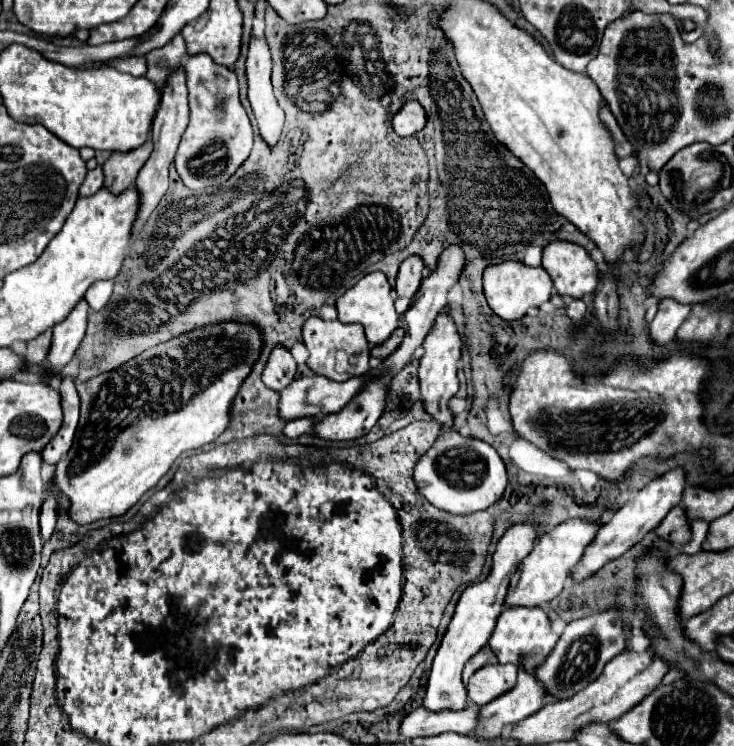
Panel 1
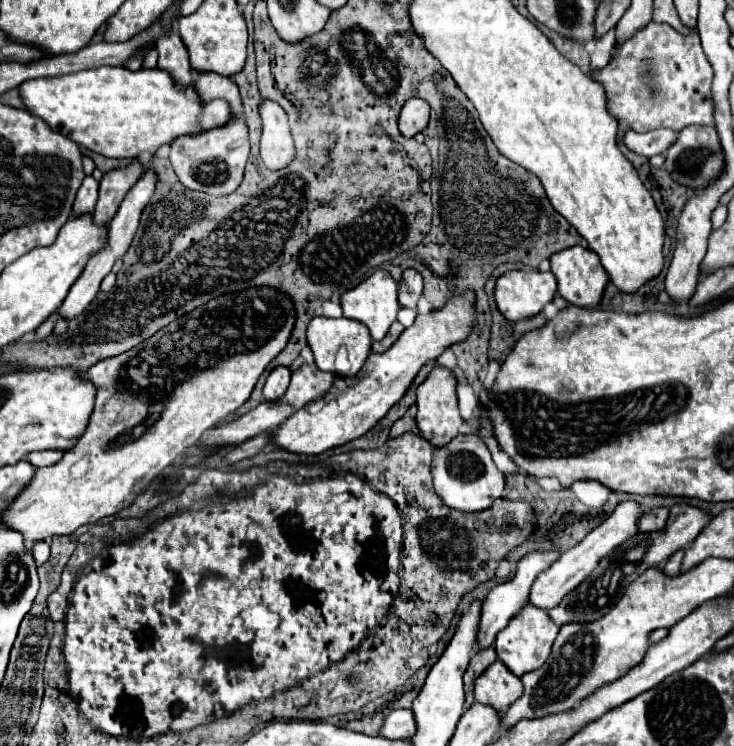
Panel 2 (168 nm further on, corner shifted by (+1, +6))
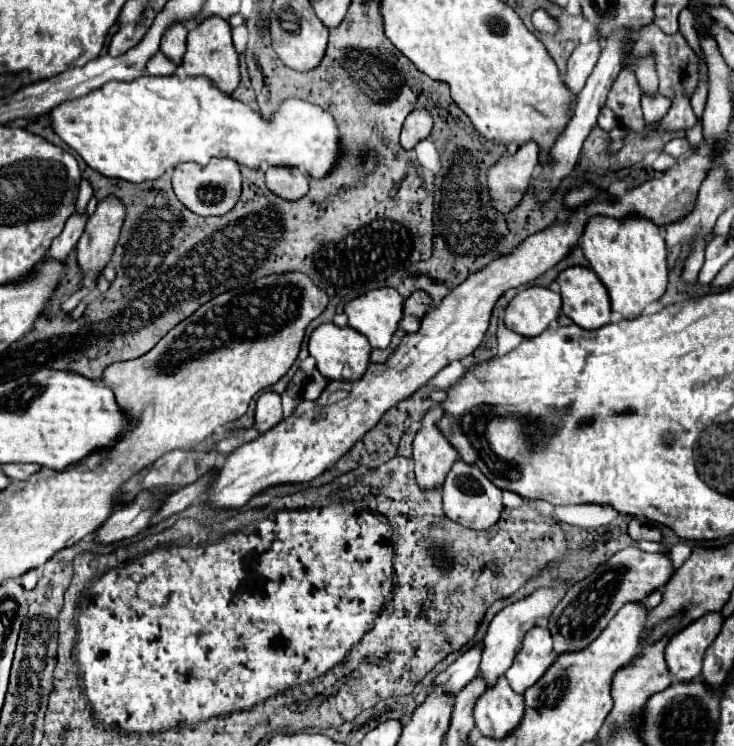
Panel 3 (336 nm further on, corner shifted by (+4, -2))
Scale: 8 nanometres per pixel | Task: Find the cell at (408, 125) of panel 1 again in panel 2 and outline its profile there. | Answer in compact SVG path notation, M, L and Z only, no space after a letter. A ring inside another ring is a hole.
M409 99L399 115L399 131L403 137L413 137L423 131L429 121L429 105L423 99Z

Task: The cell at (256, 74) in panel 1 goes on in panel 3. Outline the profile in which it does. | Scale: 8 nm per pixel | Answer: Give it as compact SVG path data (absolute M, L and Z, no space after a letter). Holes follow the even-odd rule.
M266 169L266 187L286 201L302 199L308 189L308 177L300 169Z

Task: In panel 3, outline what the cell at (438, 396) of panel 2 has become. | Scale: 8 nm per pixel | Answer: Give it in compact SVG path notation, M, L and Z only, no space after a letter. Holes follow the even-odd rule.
M432 407L422 423L422 429L414 437L414 473L422 491L442 487L452 465L458 461L456 449L452 449L446 437L436 429L436 421L442 417L442 409Z

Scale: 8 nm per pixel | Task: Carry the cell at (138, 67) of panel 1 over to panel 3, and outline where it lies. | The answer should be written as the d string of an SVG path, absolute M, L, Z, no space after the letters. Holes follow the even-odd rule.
M158 51L156 55L152 55L146 63L146 71L150 75L174 75L176 73L176 63L170 61L162 51Z

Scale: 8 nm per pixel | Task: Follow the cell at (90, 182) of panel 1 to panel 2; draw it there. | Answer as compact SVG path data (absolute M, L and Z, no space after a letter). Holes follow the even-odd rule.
M91 175L83 179L83 185L79 187L79 193L77 193L77 199L75 199L73 215L81 215L81 213L91 213L93 211L95 201L97 201L97 189L99 189L99 183Z

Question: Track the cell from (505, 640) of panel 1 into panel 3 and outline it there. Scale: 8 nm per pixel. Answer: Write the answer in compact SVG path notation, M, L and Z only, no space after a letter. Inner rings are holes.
M532 627L524 635L522 649L514 657L512 667L506 671L506 679L510 681L510 687L524 695L528 687L534 685L536 679L540 679L546 669L554 663L552 657L552 637L546 627Z

